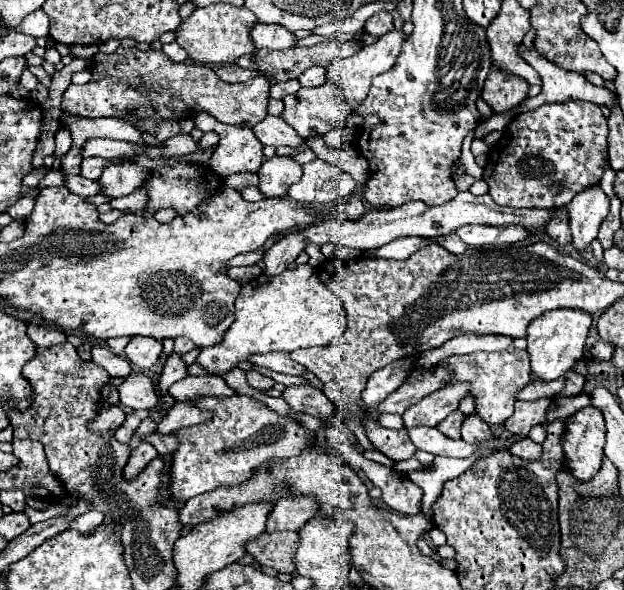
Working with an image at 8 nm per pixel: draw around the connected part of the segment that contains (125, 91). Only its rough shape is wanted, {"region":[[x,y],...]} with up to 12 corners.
{"region":[[162,50],[98,52],[62,112],[254,128],[270,82],[220,82]]}

